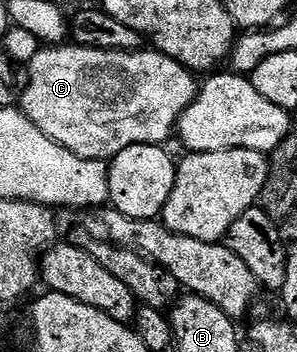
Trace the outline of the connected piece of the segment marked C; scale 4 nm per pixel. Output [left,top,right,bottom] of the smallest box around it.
[20,45,200,161]

